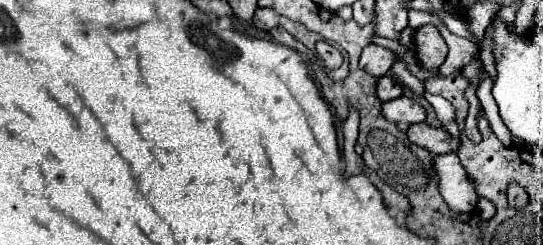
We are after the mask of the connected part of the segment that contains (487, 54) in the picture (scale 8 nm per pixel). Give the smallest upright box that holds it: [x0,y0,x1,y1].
[479,25,497,81]

